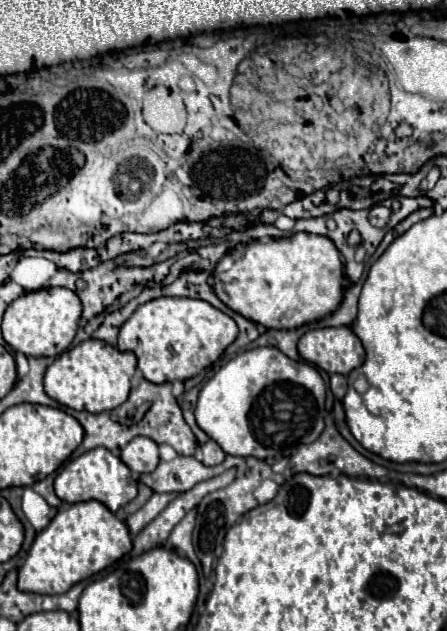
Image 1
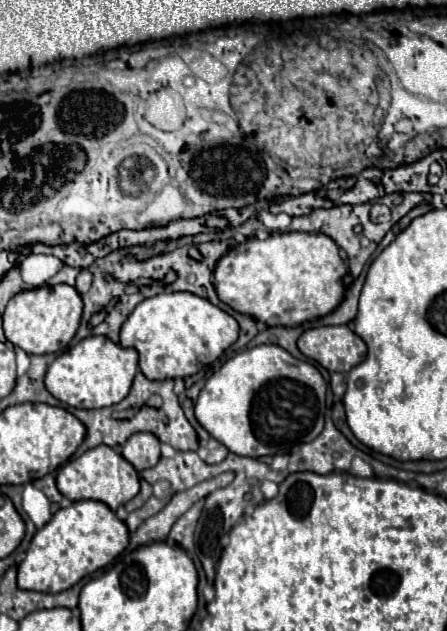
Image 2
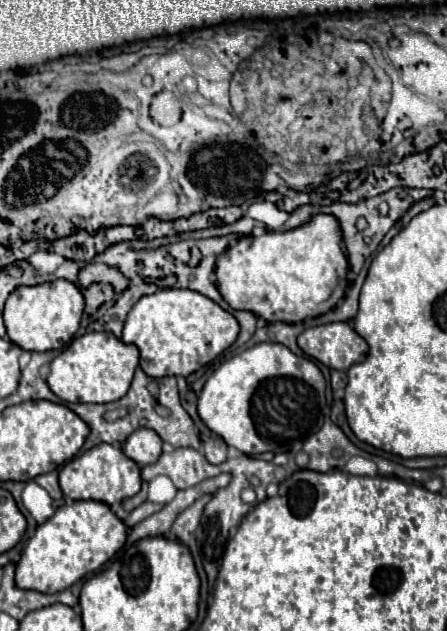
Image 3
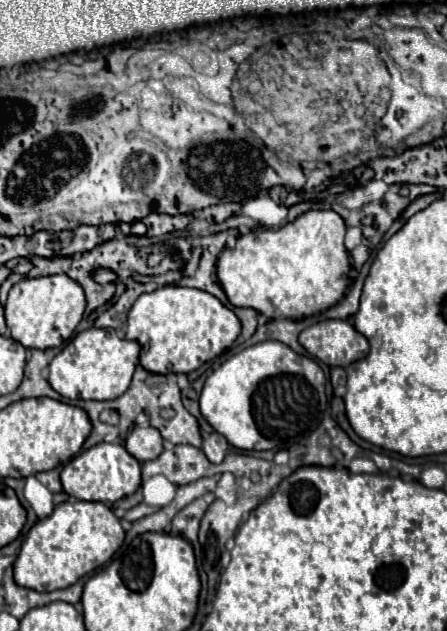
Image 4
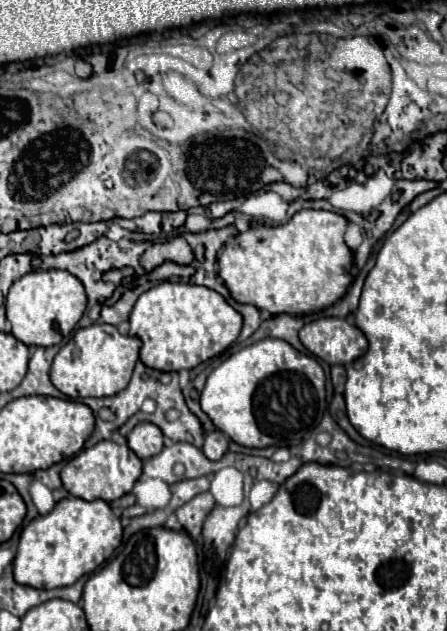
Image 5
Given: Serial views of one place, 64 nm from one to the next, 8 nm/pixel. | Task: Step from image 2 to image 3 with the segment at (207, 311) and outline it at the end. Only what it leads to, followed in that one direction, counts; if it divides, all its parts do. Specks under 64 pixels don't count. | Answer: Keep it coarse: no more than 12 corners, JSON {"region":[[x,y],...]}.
{"region":[[194,290],[128,312],[122,342],[152,378],[190,376],[238,336]]}

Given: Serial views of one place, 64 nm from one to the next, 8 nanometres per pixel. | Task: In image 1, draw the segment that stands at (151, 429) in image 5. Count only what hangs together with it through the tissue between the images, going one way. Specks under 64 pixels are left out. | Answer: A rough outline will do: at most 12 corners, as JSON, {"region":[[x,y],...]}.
{"region":[[134,438],[122,462],[138,474],[158,466],[158,444]]}

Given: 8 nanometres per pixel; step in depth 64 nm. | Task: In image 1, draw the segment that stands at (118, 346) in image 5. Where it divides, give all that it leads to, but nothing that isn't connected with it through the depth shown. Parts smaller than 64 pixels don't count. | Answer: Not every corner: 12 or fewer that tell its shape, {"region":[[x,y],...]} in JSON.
{"region":[[102,340],[62,352],[50,398],[100,414],[126,402],[136,356]]}

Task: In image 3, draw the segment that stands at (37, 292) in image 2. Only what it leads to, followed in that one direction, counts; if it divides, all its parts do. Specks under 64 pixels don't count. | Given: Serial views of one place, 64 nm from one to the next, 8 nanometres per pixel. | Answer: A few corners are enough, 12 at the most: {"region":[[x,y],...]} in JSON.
{"region":[[68,280],[16,288],[8,338],[28,352],[62,350],[84,298]]}

